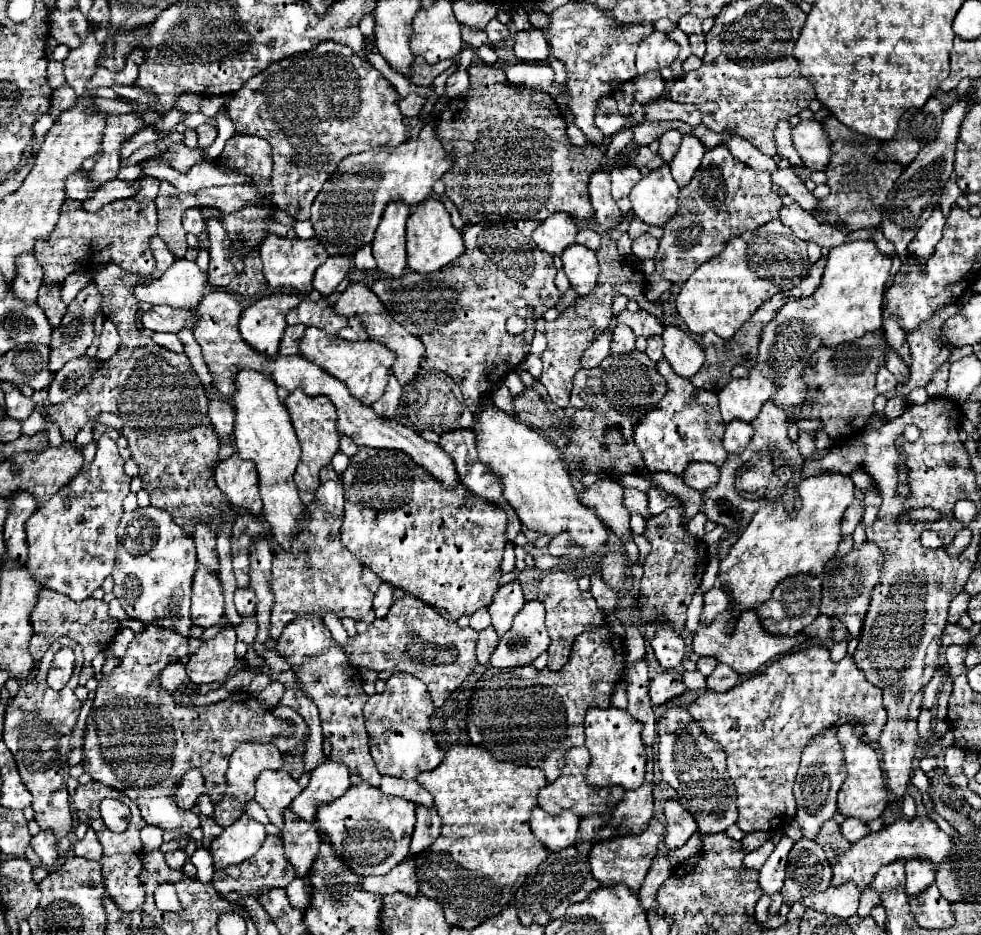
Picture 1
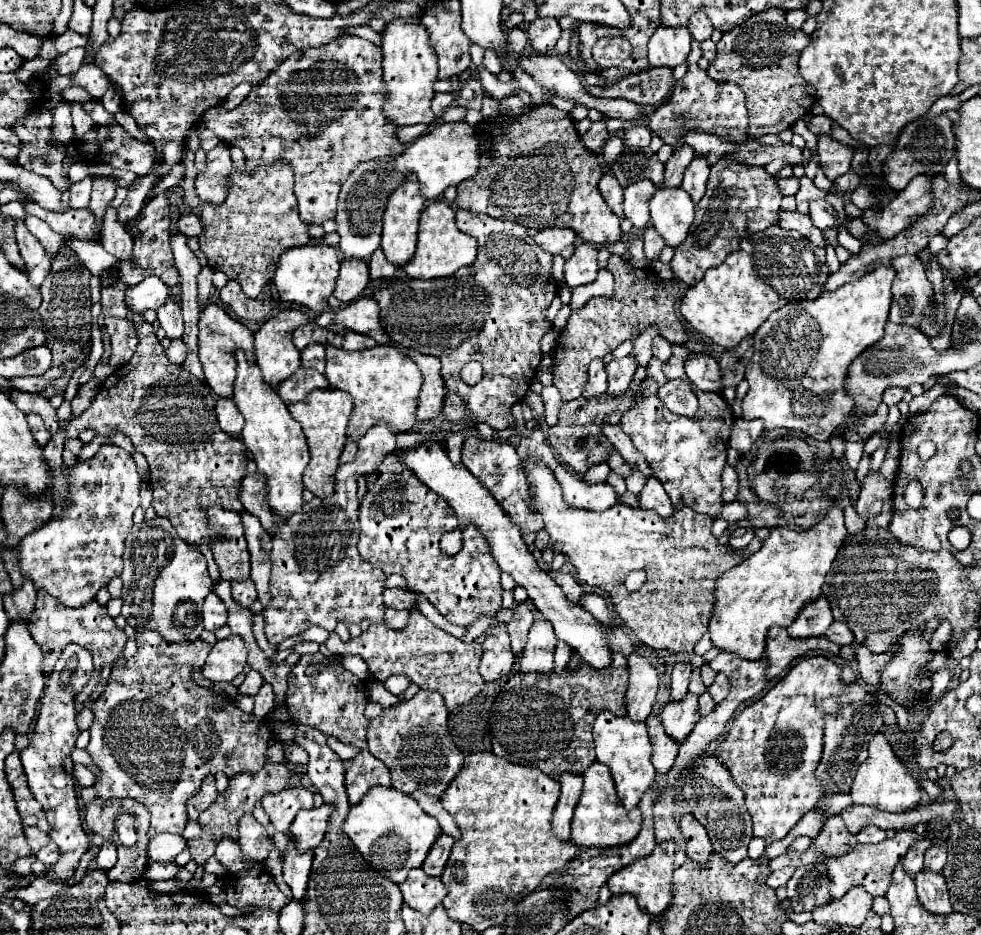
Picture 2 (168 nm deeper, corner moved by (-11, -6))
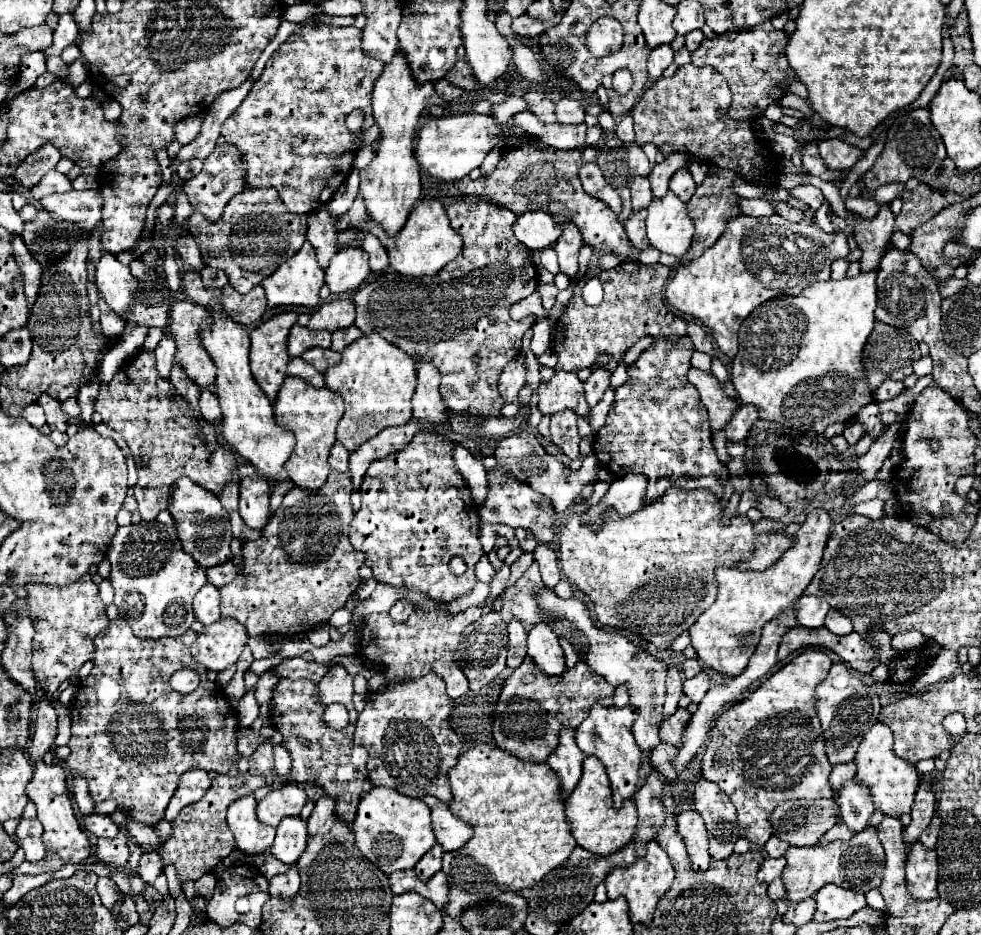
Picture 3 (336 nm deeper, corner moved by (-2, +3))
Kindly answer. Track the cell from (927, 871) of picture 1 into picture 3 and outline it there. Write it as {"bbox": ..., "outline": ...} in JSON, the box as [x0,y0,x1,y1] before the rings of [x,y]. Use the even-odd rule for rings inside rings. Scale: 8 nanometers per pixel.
{"bbox":[920,814,940,848],"outline":[[[934,814],[930,826],[922,832],[920,842],[922,842],[926,848],[934,848],[934,846],[936,846],[936,838],[938,838],[938,830],[940,830],[940,818],[938,818],[938,814]]]}

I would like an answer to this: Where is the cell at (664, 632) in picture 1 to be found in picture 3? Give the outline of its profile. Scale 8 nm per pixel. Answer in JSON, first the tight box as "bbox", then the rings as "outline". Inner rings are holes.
{"bbox":[664,666,682,718],"outline":[[[672,666],[668,670],[668,678],[666,678],[666,702],[664,702],[664,716],[666,718],[668,718],[668,714],[674,714],[674,710],[678,710],[680,696],[682,696],[682,676]]]}

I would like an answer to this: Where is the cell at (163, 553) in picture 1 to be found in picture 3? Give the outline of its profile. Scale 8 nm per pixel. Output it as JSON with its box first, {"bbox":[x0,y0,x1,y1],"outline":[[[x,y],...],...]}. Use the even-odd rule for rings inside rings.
{"bbox":[108,520,206,640],"outline":[[[158,520],[138,522],[122,526],[110,542],[108,560],[112,564],[110,582],[114,586],[114,604],[120,612],[120,618],[128,622],[132,632],[142,640],[158,640],[158,638],[176,638],[184,634],[194,622],[192,598],[206,584],[206,570],[198,566],[198,562],[186,554],[176,538],[176,530],[172,526],[164,526]]]}

